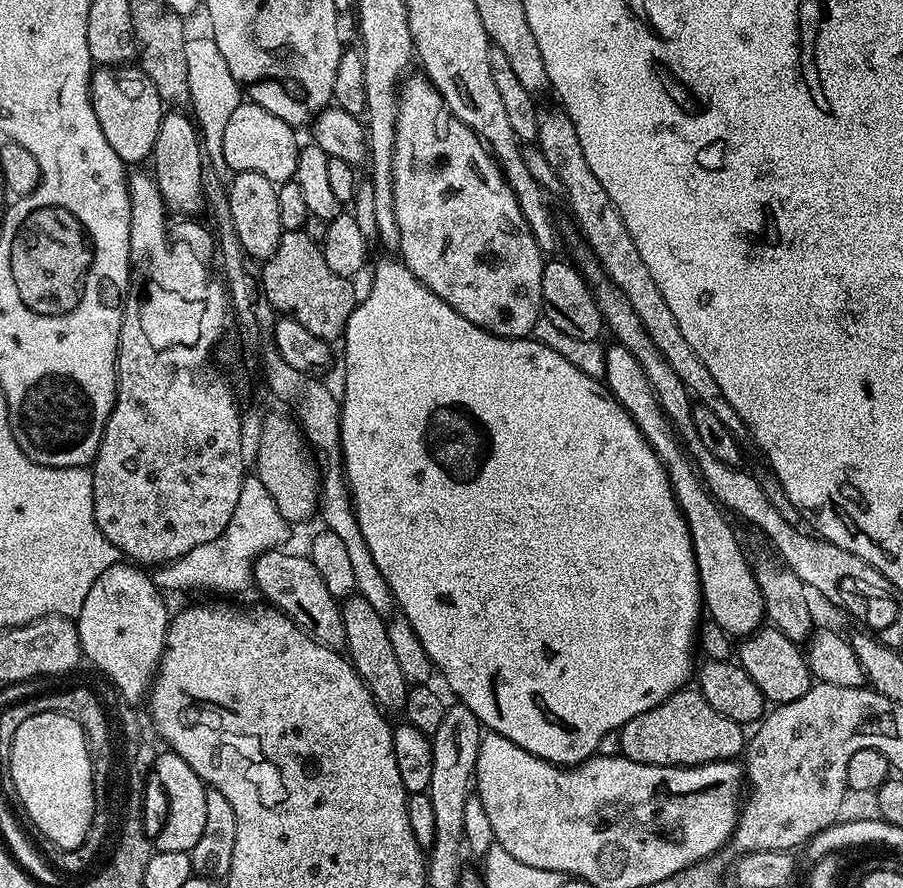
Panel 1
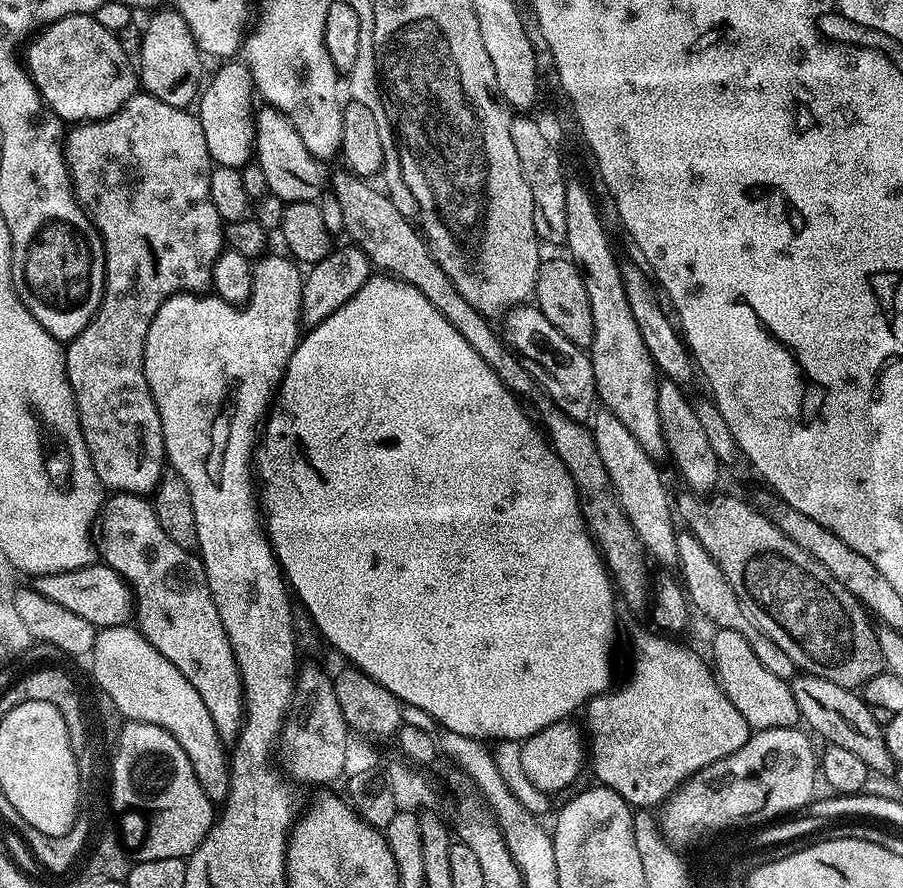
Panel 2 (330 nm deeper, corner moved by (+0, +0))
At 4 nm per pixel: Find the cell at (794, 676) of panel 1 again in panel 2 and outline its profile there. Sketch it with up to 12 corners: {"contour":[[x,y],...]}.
{"contour":[[716,628],[710,664],[749,729],[801,723],[792,685],[738,630]]}

